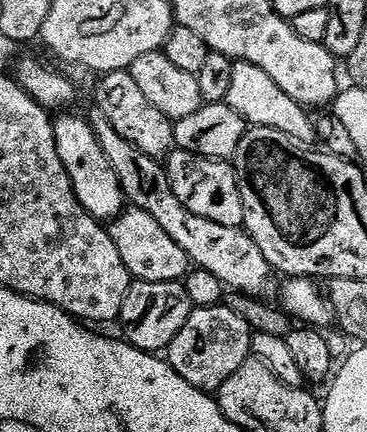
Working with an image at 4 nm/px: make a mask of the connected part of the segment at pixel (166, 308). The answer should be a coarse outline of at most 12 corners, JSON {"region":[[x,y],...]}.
{"region":[[134,281],[118,321],[158,355],[194,308],[182,281]]}

